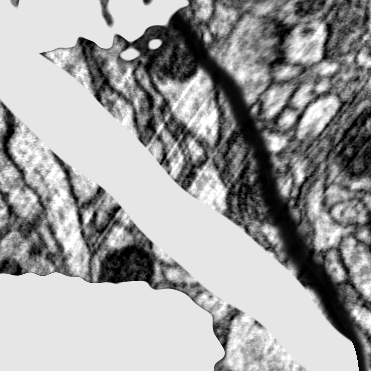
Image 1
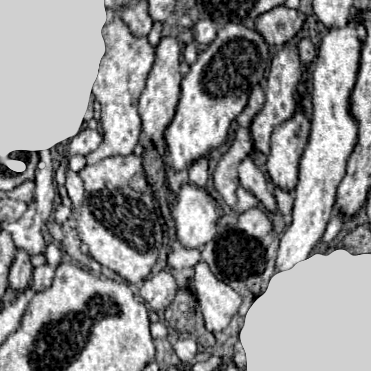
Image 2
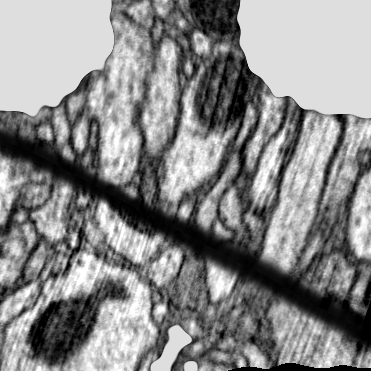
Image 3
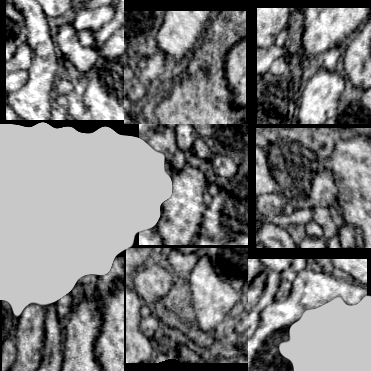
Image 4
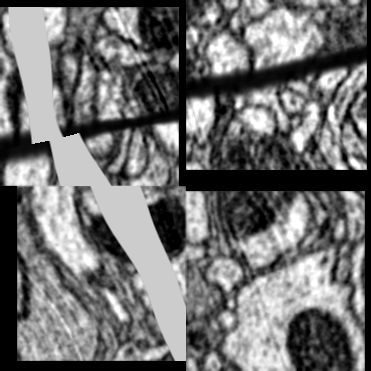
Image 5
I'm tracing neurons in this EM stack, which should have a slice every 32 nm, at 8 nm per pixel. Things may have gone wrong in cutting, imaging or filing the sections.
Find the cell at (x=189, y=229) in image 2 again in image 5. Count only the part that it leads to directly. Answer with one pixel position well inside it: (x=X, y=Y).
(x=186, y=211)

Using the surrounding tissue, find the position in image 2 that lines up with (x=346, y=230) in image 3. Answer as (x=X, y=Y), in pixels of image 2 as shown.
(x=367, y=211)

